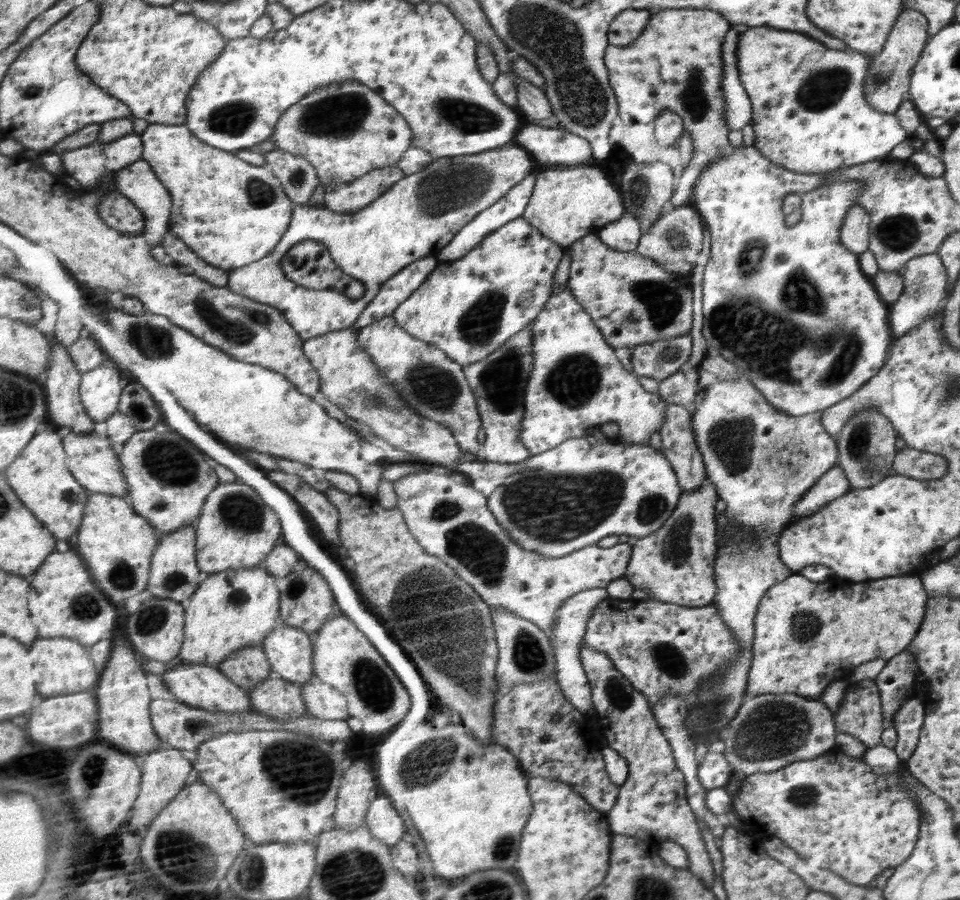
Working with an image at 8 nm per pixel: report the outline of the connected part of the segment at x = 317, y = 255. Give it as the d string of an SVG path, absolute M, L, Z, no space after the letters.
M306 239L291 246L290 250L282 257L280 266L292 283L312 290L330 289L352 298L361 298L365 291L365 286L361 281L348 276L341 268L338 268L330 256L329 250L317 240Z

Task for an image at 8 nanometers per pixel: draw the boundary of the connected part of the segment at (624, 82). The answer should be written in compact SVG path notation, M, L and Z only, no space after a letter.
M706 8L652 10L644 32L635 41L624 47L610 45L605 52L609 83L618 95L620 118L626 126L654 122L664 110L670 110L682 119L683 130L692 138L693 157L682 170L669 211L692 203L697 178L717 156L748 151L728 141L731 128L723 115L722 50L731 26L721 13Z

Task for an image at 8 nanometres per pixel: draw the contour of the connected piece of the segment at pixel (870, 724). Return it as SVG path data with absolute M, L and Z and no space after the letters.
M864 679L852 684L852 688L844 695L843 705L836 714L836 734L851 734L861 740L867 748L872 748L881 744L881 734L887 727L885 722L876 682L874 679Z

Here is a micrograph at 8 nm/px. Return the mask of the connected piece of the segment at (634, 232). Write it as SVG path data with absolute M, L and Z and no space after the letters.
M630 213L606 224L597 232L602 241L620 252L635 252L641 234L637 217Z

